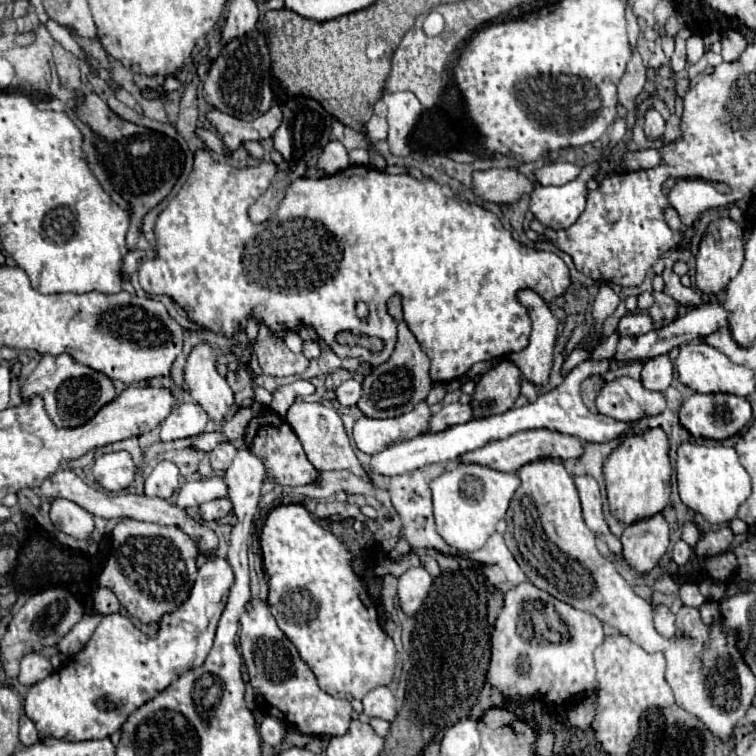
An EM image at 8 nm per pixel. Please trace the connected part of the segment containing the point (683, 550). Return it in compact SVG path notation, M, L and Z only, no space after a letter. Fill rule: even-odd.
M679 540L679 542L675 544L675 550L673 550L673 560L675 560L675 564L677 564L677 566L685 566L687 560L689 560L689 556L691 556L691 546L687 546L683 540Z

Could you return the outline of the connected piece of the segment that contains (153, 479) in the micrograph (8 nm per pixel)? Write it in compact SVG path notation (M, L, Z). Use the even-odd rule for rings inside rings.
M159 462L155 468L155 474L151 474L145 480L145 494L151 496L165 496L169 498L171 494L177 492L179 488L179 470L173 462Z

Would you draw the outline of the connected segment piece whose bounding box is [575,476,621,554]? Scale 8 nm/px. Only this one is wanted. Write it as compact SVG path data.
M575 476L575 486L579 490L585 524L609 544L611 552L621 554L621 542L609 532L607 522L603 518L603 502L601 502L601 490L597 480L593 476Z

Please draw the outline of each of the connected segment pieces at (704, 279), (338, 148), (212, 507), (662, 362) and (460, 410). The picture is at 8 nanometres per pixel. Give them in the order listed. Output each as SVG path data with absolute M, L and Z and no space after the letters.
M719 218L719 220L711 222L703 234L701 244L699 244L697 268L695 268L697 270L695 286L707 294L717 294L719 290L723 290L729 284L729 280L733 276L737 276L737 272L741 270L743 252L745 252L743 228L737 222L733 222L731 218Z
M329 142L317 162L317 168L323 170L325 174L337 174L339 170L345 170L349 166L347 150L341 142Z
M223 498L223 500L211 500L211 502L201 504L199 508L201 508L203 520L219 520L219 518L223 518L225 514L233 512L233 504L231 504L229 498Z
M661 354L657 358L651 358L643 364L641 382L647 386L647 390L667 390L673 380L673 360L669 354Z
M461 402L447 404L437 414L431 416L425 434L437 434L437 432L443 432L451 426L465 424L469 420L471 420L471 406L469 404L461 404Z

